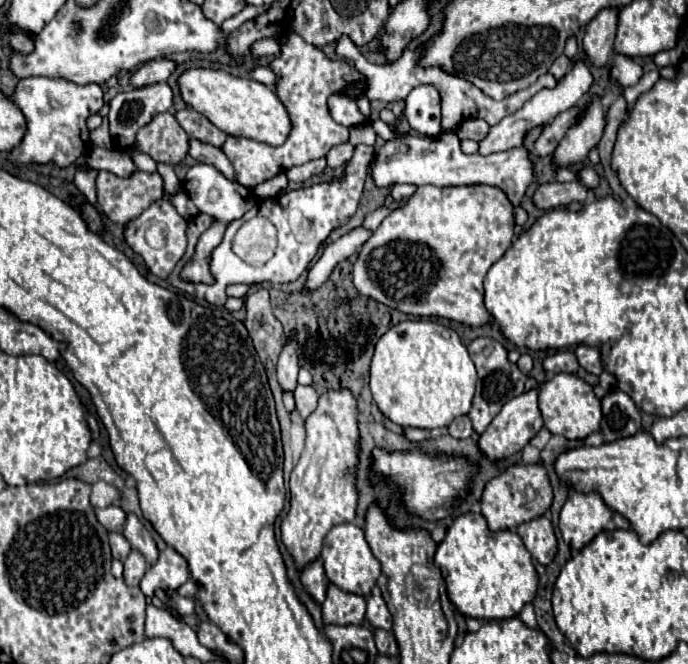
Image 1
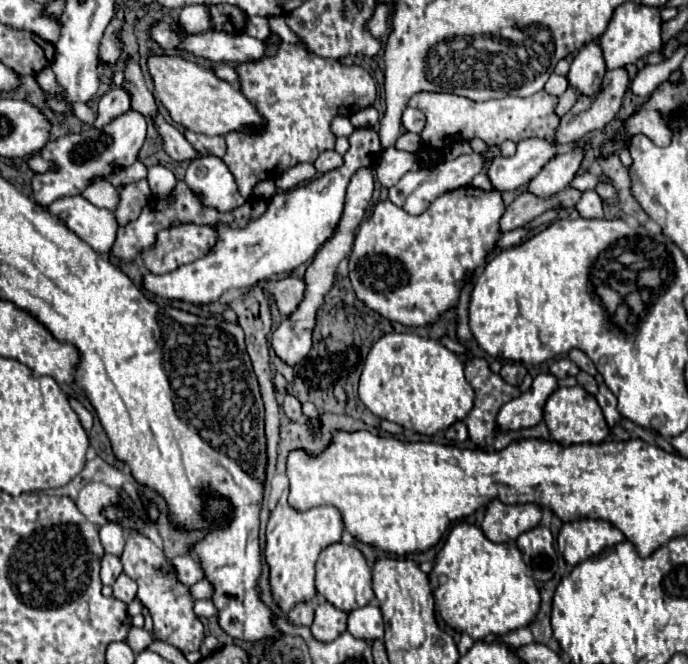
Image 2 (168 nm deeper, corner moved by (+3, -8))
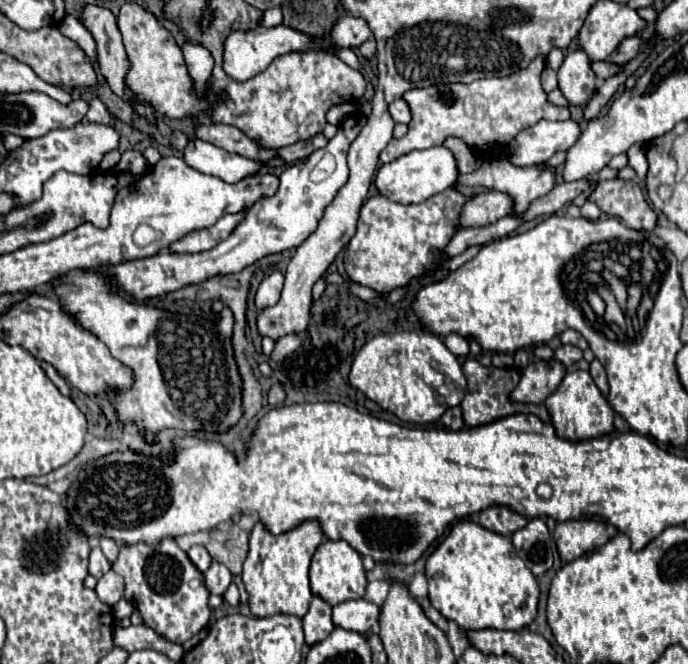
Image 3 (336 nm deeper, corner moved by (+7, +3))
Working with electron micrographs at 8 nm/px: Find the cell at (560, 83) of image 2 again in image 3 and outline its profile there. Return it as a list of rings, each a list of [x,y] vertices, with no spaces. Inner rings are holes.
[[[546,67],[544,69],[544,73],[542,73],[542,89],[546,91],[546,93],[550,93],[552,89],[556,89],[558,87],[558,81],[556,81],[556,71],[552,71],[550,67]]]

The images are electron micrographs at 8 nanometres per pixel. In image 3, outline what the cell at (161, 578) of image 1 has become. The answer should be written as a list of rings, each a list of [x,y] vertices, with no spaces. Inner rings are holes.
[[[194,545],[190,551],[188,551],[188,557],[192,559],[192,563],[200,569],[200,571],[206,571],[212,563],[212,557],[210,553],[206,553],[206,549],[202,545]]]

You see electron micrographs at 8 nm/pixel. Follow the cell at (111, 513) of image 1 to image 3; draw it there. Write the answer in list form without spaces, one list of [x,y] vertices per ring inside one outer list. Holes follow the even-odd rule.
[[[100,539],[100,549],[102,549],[104,557],[106,557],[110,563],[116,561],[116,557],[118,557],[118,545],[116,545],[116,541],[104,541],[104,539]]]

